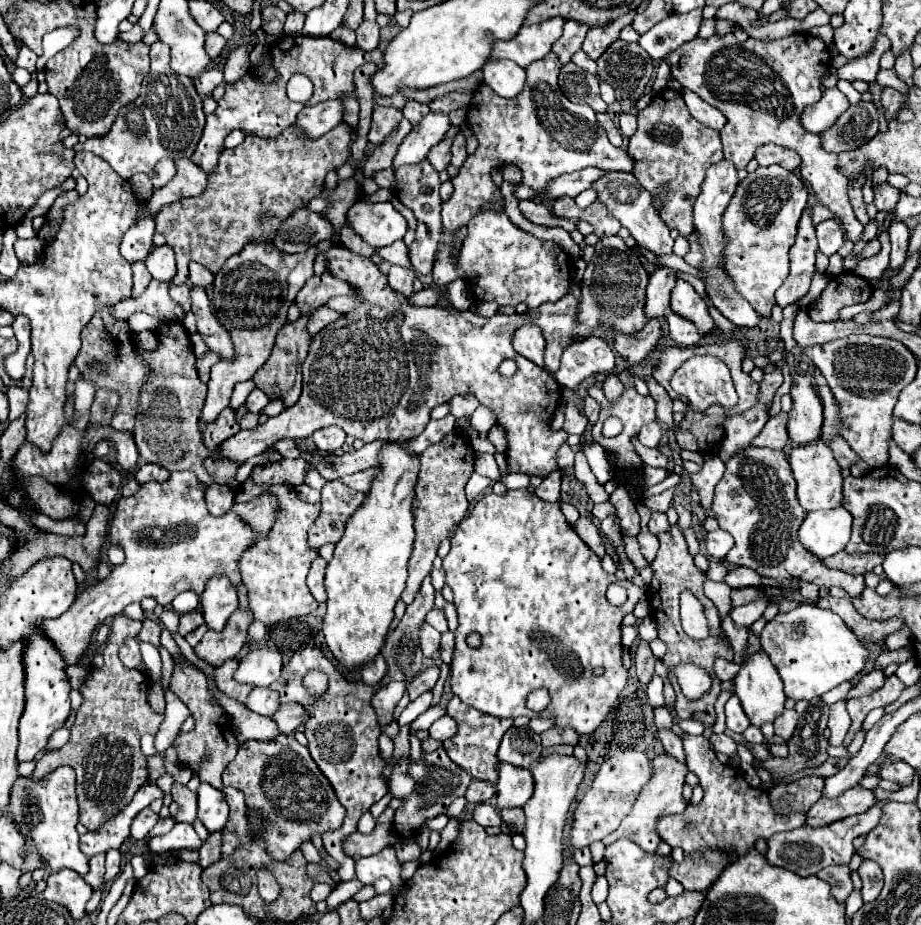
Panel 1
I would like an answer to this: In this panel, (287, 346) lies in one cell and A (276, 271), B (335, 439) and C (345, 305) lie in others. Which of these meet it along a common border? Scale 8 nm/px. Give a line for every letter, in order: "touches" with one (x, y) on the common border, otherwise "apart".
A: touches (270, 352)
B: apart
C: apart

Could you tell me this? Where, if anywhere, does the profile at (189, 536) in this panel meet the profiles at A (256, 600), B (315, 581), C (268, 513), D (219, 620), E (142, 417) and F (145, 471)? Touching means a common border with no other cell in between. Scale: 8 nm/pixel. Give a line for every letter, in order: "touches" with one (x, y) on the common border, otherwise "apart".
A: touches (238, 560)
B: apart
C: touches (244, 523)
D: touches (219, 575)
E: touches (190, 471)
F: touches (157, 481)

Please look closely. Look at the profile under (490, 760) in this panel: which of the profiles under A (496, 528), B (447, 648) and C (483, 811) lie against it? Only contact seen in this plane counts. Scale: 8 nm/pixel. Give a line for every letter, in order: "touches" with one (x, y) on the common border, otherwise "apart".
A: touches (480, 710)
B: apart
C: apart

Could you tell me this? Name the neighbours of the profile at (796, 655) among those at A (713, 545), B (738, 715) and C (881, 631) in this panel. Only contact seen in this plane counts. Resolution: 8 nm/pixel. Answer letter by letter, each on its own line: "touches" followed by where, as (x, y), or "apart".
A: apart
B: apart
C: touches (842, 621)

